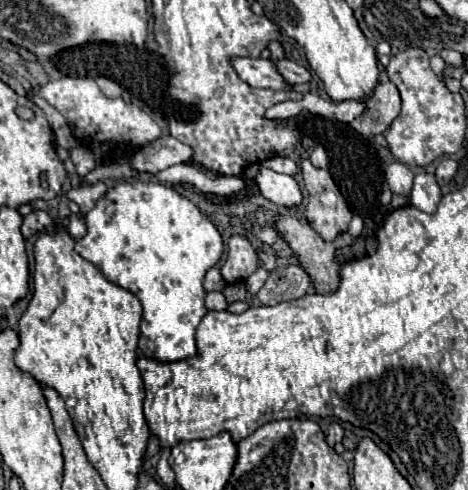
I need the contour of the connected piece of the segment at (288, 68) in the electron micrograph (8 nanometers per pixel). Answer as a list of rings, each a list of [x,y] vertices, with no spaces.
[[[283,58],[283,60],[277,60],[277,70],[281,72],[281,76],[289,82],[289,84],[305,84],[305,82],[311,82],[311,72],[299,64],[295,64],[293,60],[289,58]]]

